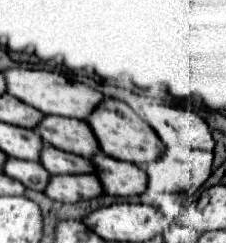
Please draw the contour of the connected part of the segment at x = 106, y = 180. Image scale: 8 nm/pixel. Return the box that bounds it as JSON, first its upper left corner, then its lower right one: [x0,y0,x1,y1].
[93,152,147,196]

